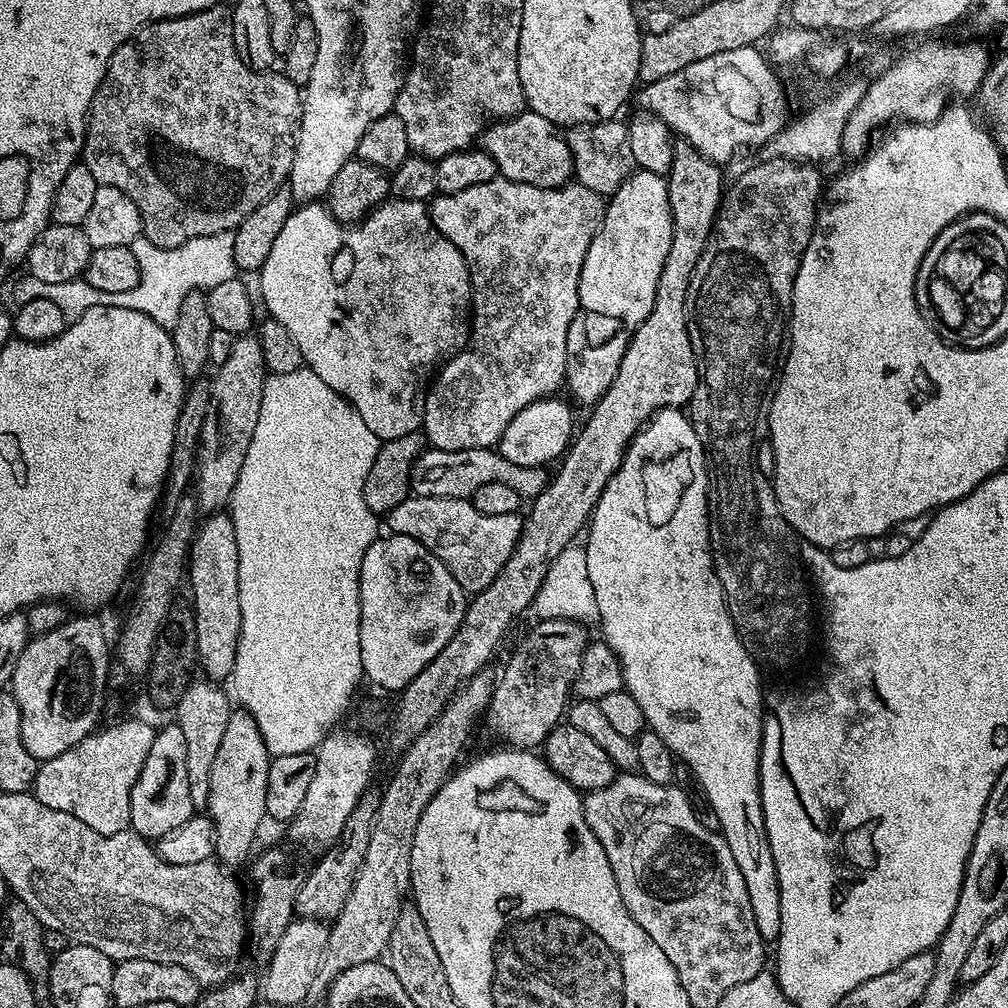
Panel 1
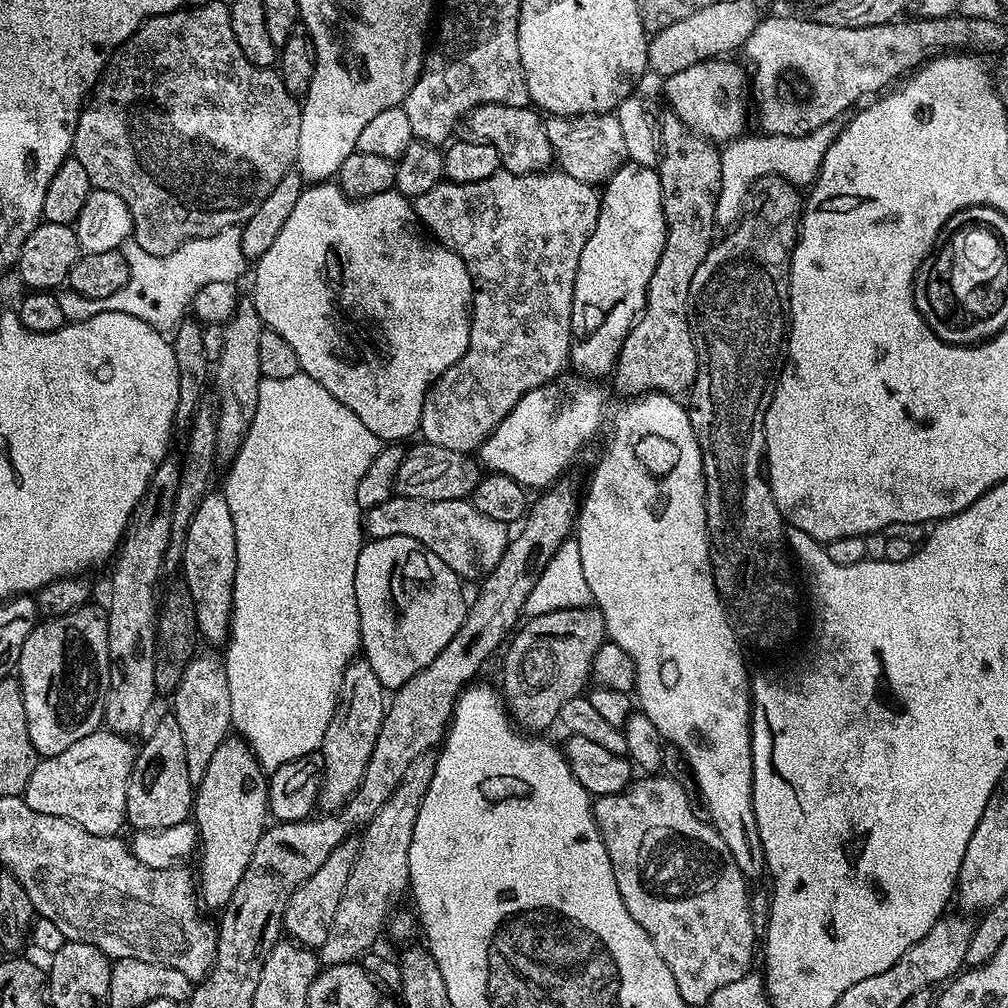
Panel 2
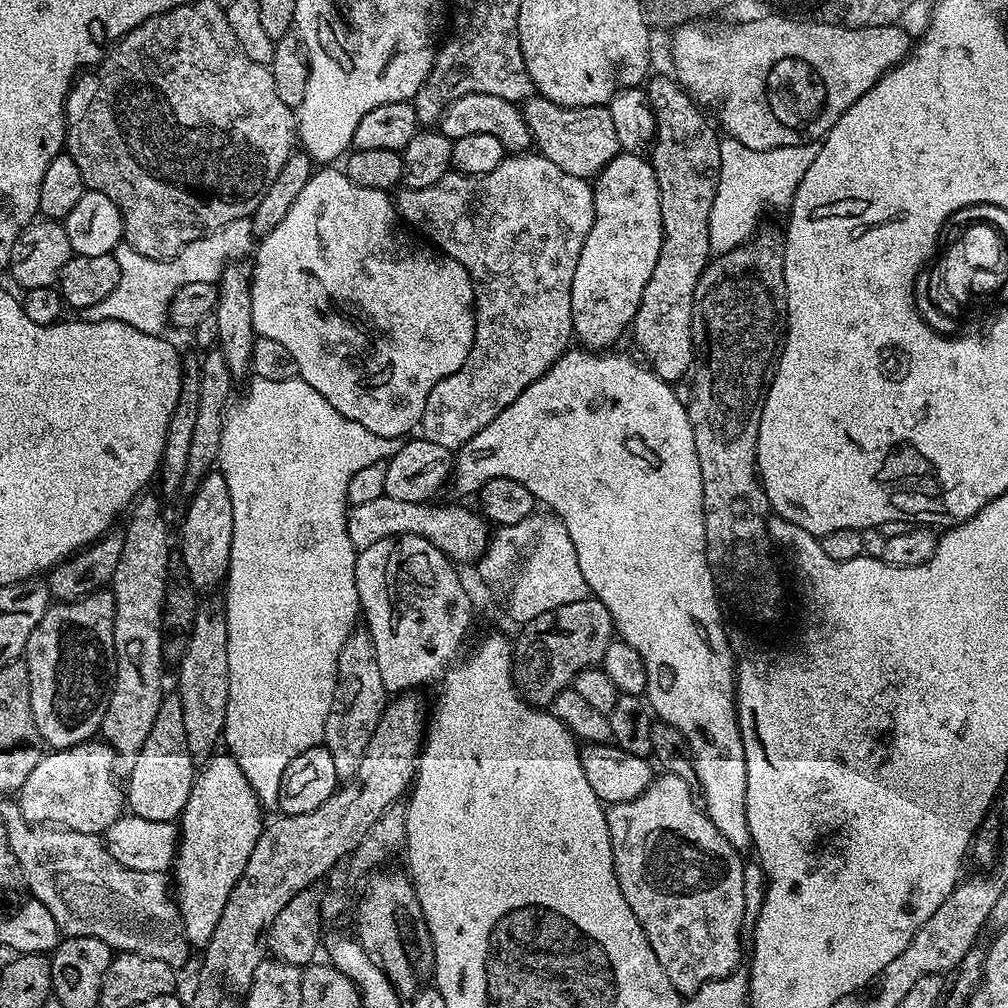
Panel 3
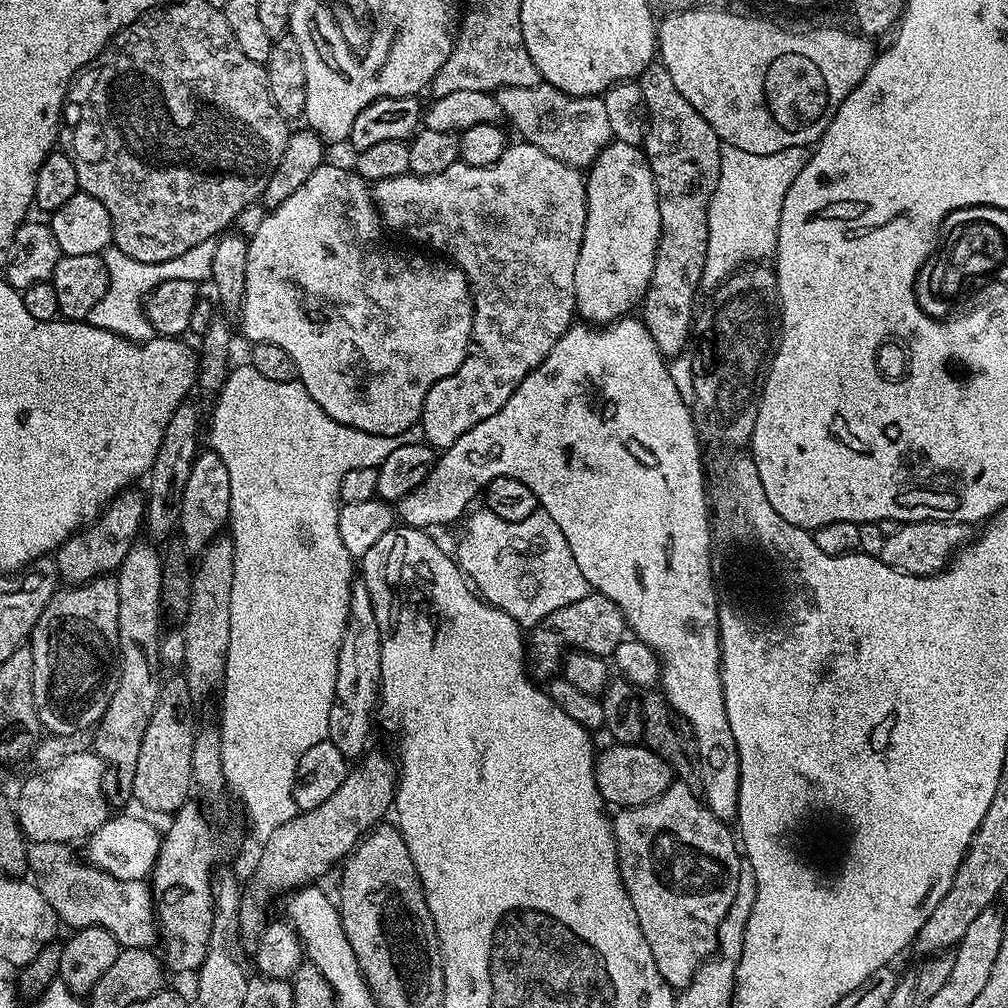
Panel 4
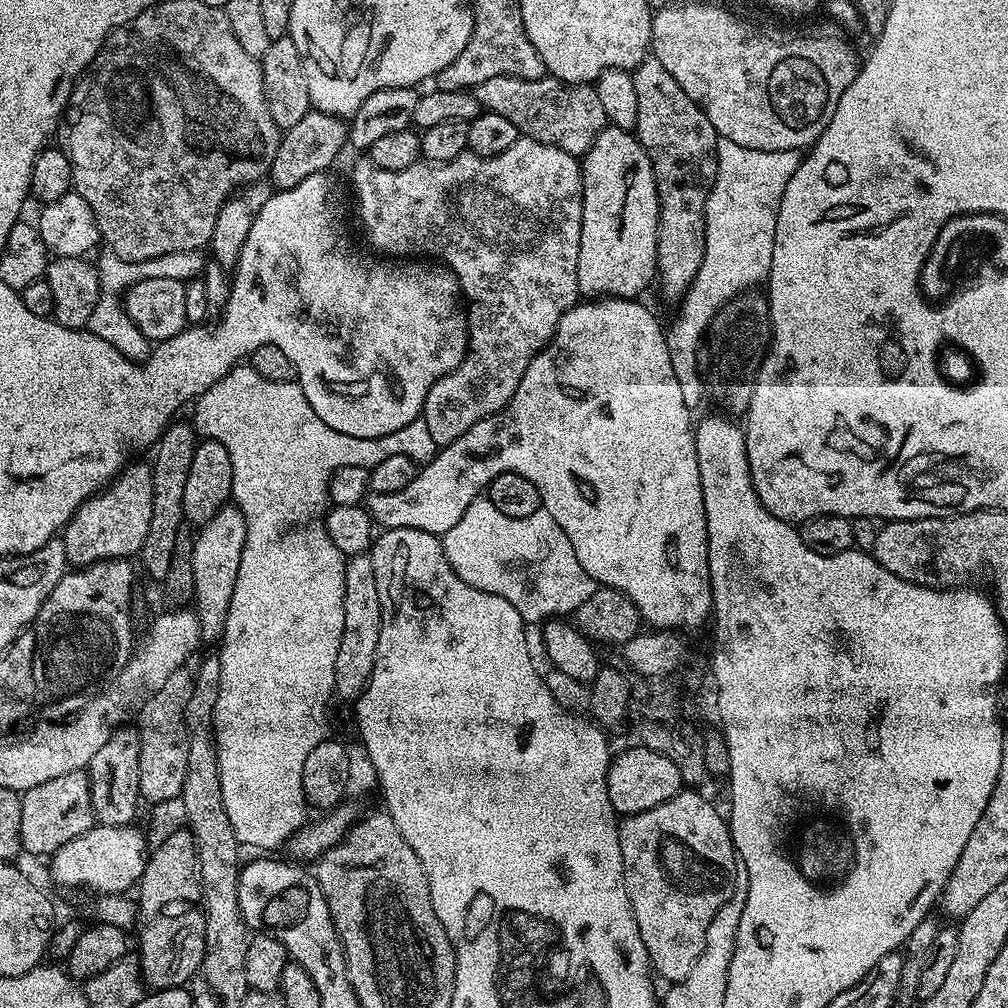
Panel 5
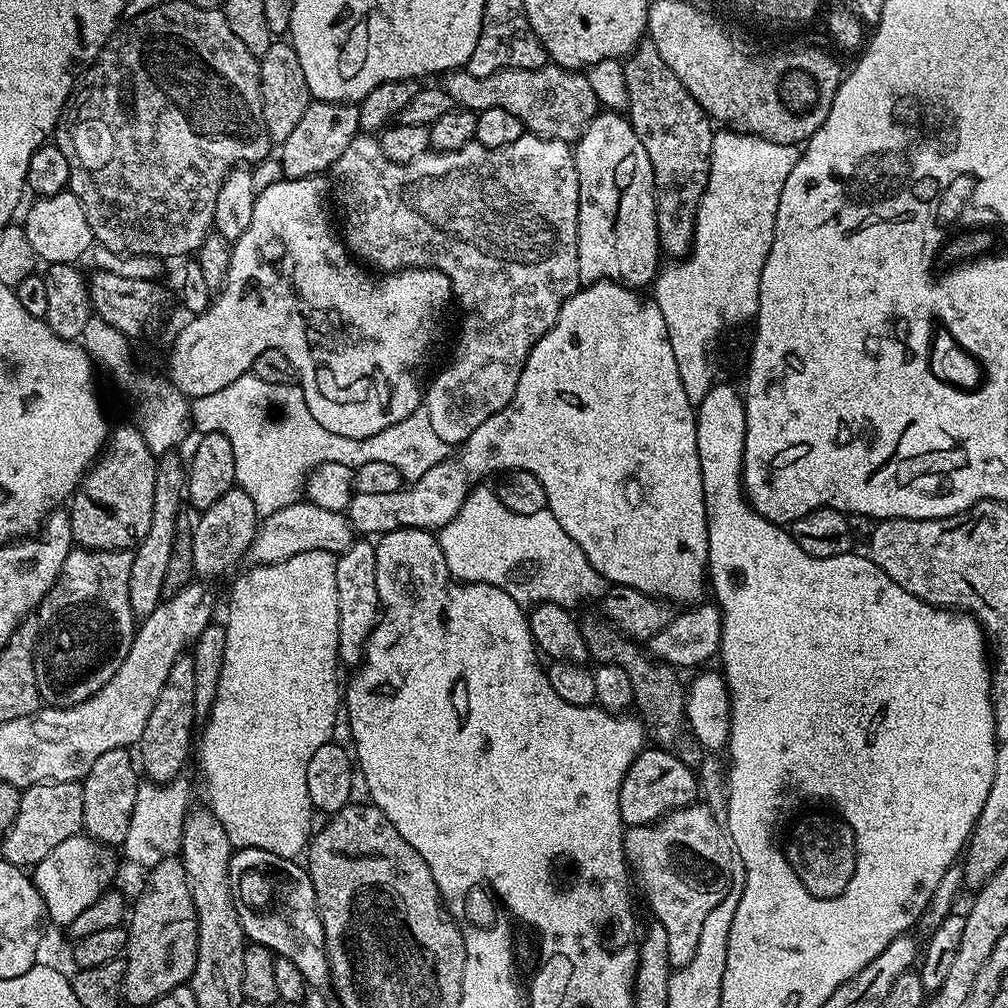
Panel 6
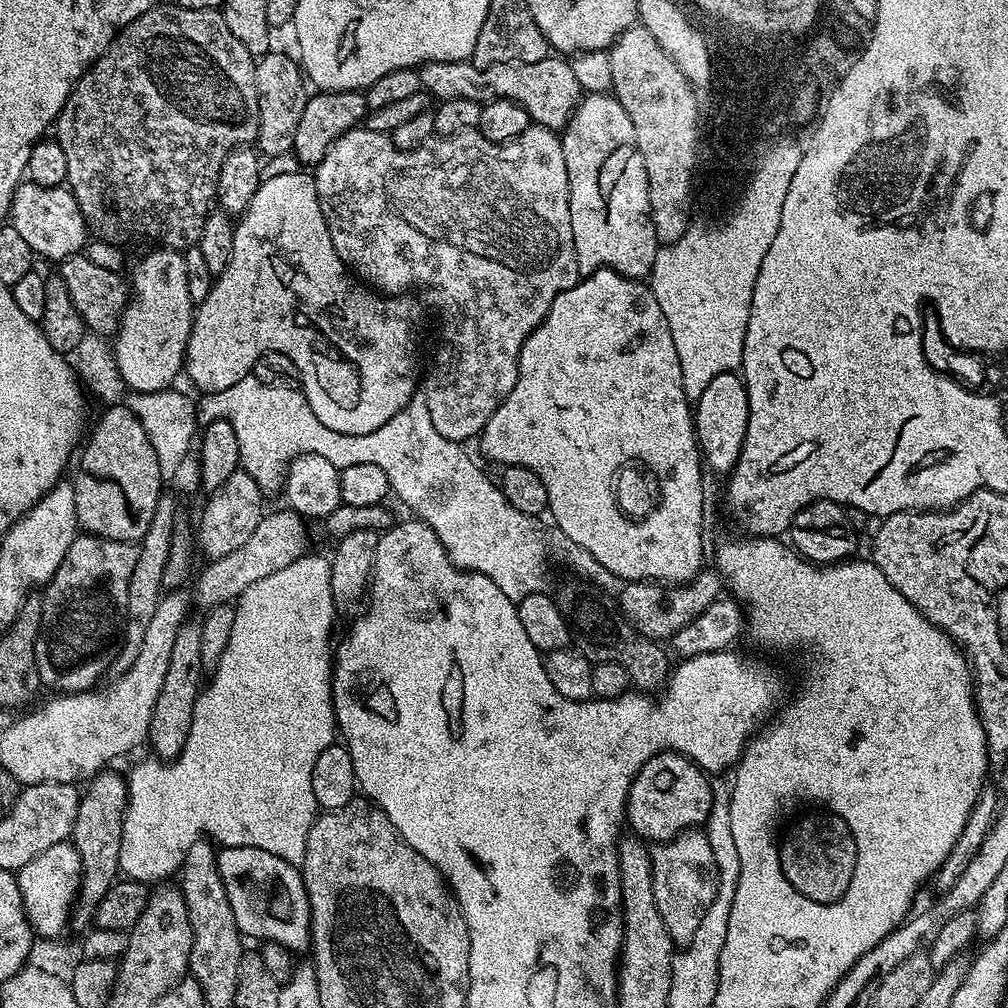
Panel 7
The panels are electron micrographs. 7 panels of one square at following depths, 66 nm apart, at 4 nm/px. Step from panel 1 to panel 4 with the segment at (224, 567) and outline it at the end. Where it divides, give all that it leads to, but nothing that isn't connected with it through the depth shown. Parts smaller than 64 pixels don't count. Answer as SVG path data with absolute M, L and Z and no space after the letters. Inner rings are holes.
M201 451L192 464L190 478L186 478L186 490L182 490L182 510L178 525L179 539L189 553L199 554L229 527L229 514L230 473L226 471L222 458L218 458L216 452Z

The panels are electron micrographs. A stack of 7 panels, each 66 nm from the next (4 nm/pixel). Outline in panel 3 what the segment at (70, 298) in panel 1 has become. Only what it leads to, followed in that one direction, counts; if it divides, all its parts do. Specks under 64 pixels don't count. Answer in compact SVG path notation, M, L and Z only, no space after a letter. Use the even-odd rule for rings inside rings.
M251 217L246 219L234 219L218 230L212 231L210 234L188 243L179 251L179 254L172 256L168 260L146 258L145 255L139 254L139 252L124 241L120 241L112 253L120 268L119 282L116 290L112 291L102 302L81 309L80 318L90 322L106 320L122 321L126 322L127 325L133 325L135 329L142 330L143 333L161 335L165 331L164 328L168 326L168 308L174 294L176 294L184 284L190 284L190 282L217 283L226 263L241 259L244 257L242 255L248 250L249 252L251 251L252 245L250 246L250 244L254 242L252 232L253 226Z

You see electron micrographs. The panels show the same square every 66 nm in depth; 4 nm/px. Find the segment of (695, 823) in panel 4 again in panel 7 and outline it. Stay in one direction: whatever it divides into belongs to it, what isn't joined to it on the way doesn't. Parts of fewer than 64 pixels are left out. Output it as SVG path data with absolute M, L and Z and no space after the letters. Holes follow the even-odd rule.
M689 830L679 832L672 840L657 843L651 853L658 914L662 914L666 922L673 945L689 944L702 922L702 914L710 910L710 902L714 902L720 885L720 869L716 866L714 850L703 831Z

